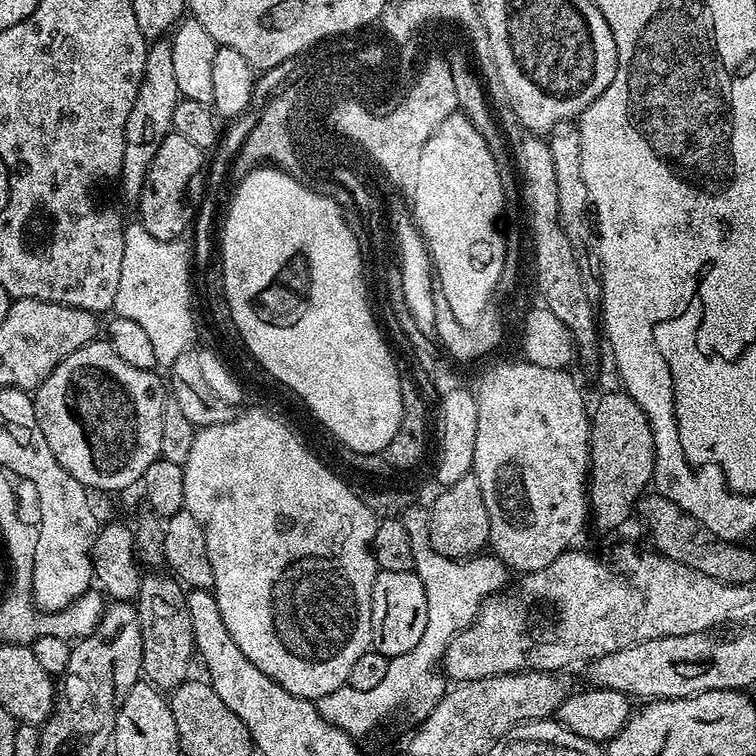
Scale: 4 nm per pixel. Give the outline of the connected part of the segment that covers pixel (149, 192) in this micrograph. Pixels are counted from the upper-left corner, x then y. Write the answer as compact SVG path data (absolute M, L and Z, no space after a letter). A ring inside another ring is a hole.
M171 131L168 137L158 146L158 154L154 154L152 165L148 167L148 179L144 181L144 188L140 191L138 207L140 207L140 216L138 222L150 234L161 236L164 240L174 240L183 237L184 231L190 228L190 212L188 216L188 204L184 199L188 196L188 187L192 184L192 179L200 172L200 167L205 167L206 156L198 146L193 146L187 138L182 138L182 134Z

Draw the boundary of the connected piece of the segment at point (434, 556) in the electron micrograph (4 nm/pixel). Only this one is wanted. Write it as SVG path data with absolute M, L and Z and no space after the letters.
M427 507L407 508L402 519L406 526L406 534L410 534L410 546L414 546L414 562L416 563L414 571L418 574L418 578L422 578L422 586L426 590L426 614L428 615L426 630L422 630L422 638L418 642L418 646L414 646L416 660L424 660L424 656L432 656L432 652L436 652L436 648L440 648L440 644L449 644L467 624L475 620L477 612L480 611L480 603L486 597L492 595L493 592L499 592L509 587L510 569L498 557L491 554L477 554L463 560L452 560L449 556L443 556L434 548L428 537L430 512Z

